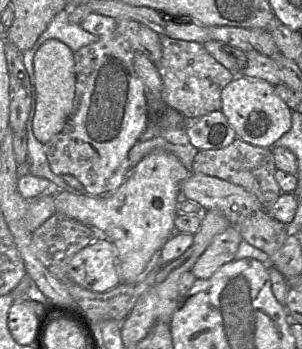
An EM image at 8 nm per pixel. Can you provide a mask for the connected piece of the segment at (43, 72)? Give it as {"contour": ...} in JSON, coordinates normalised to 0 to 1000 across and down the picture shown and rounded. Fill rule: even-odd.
{"contour":[[[192,112],[152,117],[113,163],[123,301],[106,372],[119,398],[156,413],[199,381],[235,327],[248,275],[248,178],[245,149]]]}

